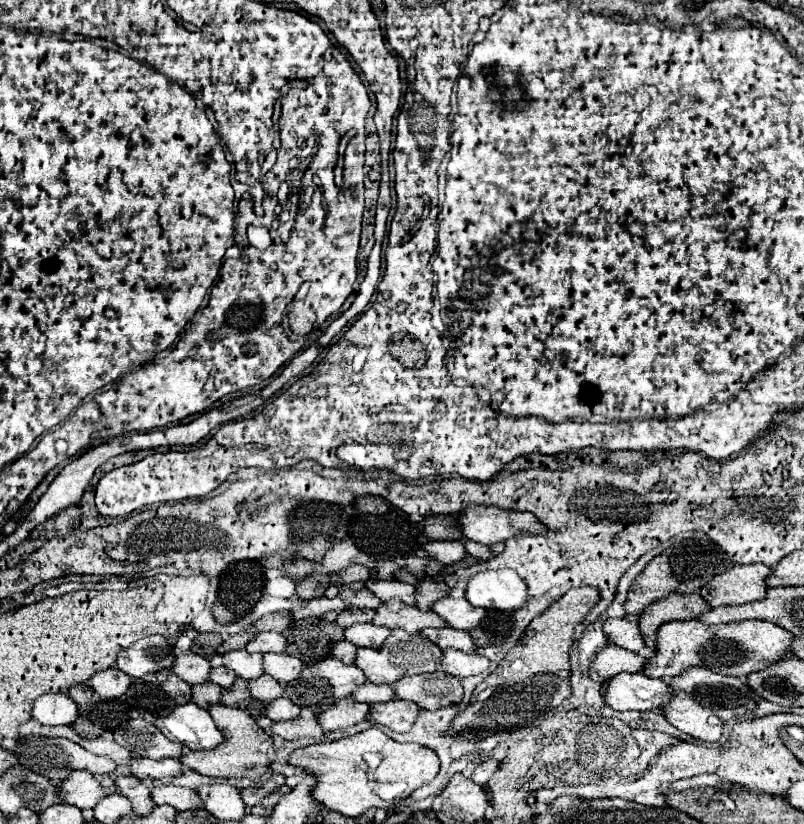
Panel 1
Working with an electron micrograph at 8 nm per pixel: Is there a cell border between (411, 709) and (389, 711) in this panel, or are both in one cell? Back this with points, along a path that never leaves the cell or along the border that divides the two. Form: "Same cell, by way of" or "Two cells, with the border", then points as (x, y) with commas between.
Same cell, by way of (400, 712)

